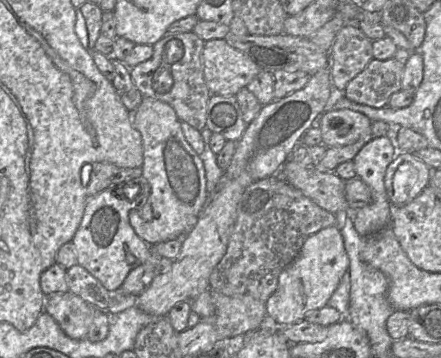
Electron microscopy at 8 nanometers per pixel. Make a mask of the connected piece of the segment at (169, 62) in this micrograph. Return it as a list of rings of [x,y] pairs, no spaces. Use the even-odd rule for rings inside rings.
[[[194,32],[168,34],[153,45],[150,59],[130,69],[131,78],[143,97],[169,104],[178,119],[201,132],[206,128],[207,105],[211,97],[203,73],[202,51],[205,41]]]

